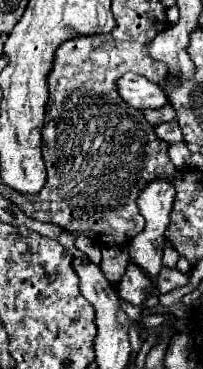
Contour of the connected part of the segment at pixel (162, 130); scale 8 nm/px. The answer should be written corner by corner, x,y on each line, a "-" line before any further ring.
167,122
167,124
159,124
155,126
155,132
161,140
165,140
167,144
177,144
183,142
183,132
179,128
177,122

